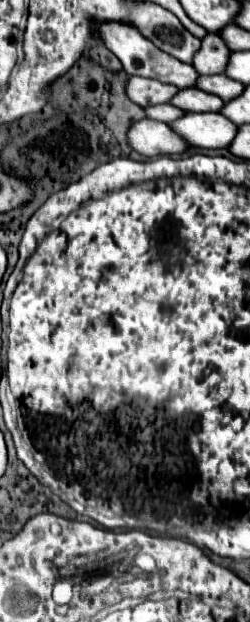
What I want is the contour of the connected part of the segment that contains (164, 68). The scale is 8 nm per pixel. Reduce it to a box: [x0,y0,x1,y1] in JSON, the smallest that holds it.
[95,22,199,90]

